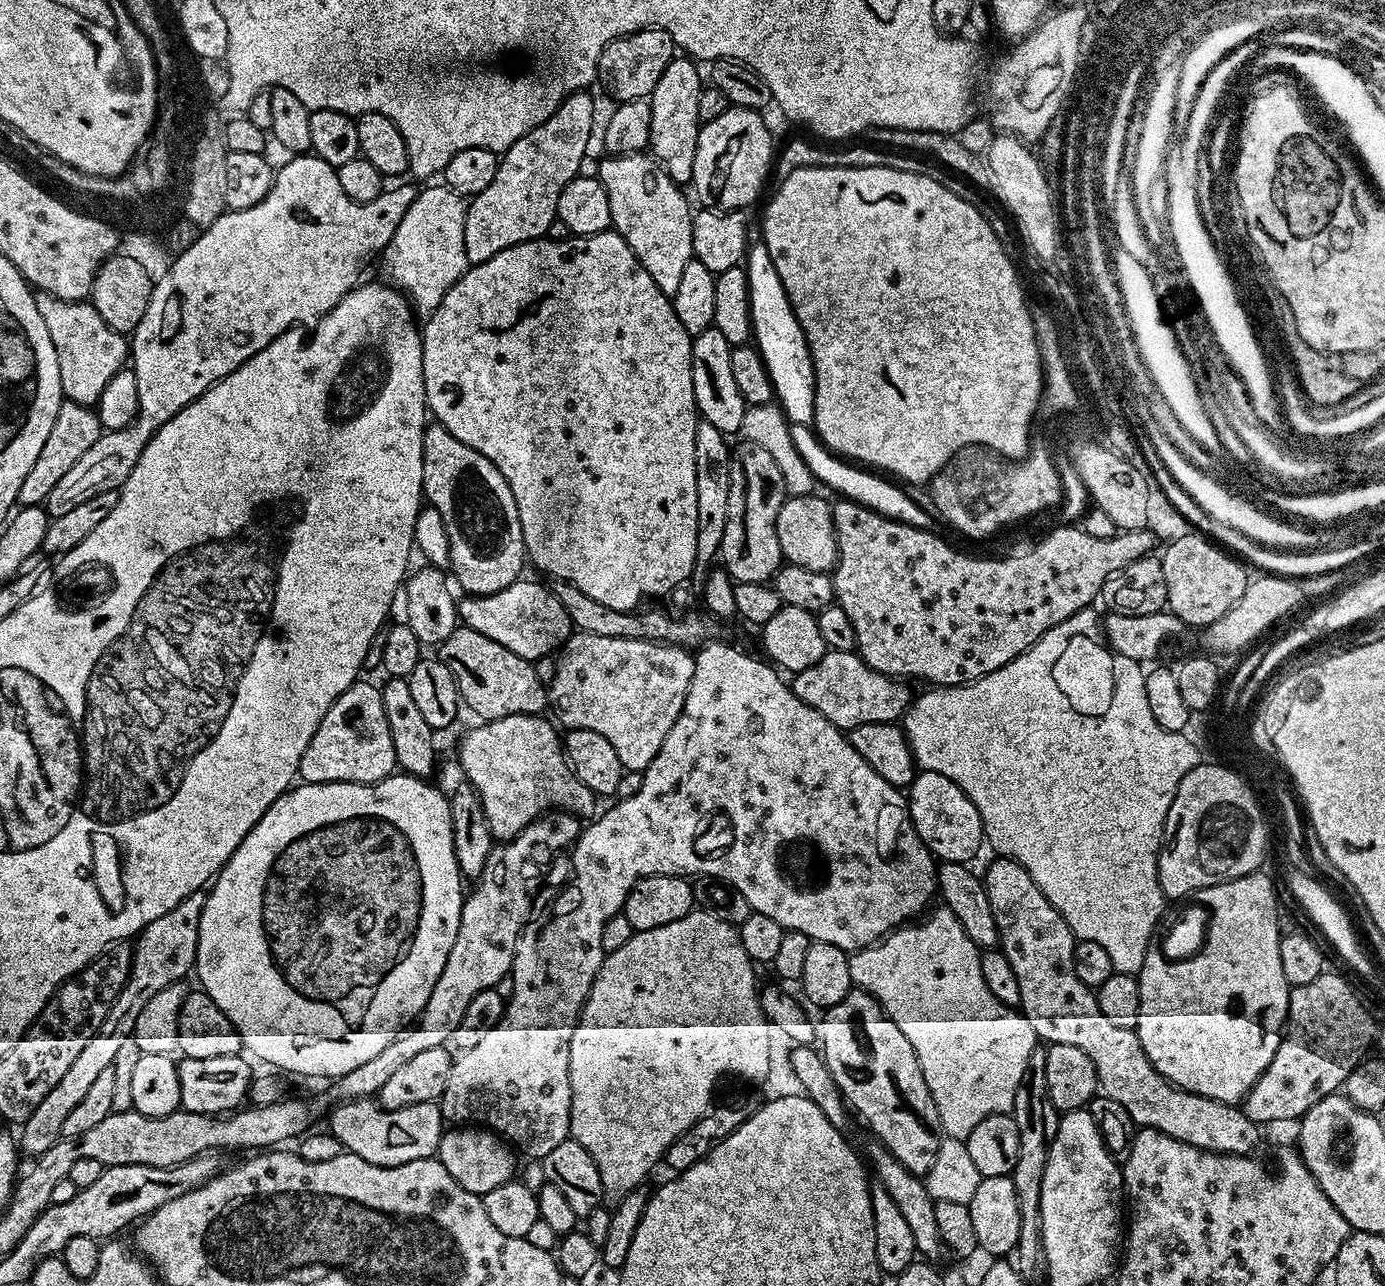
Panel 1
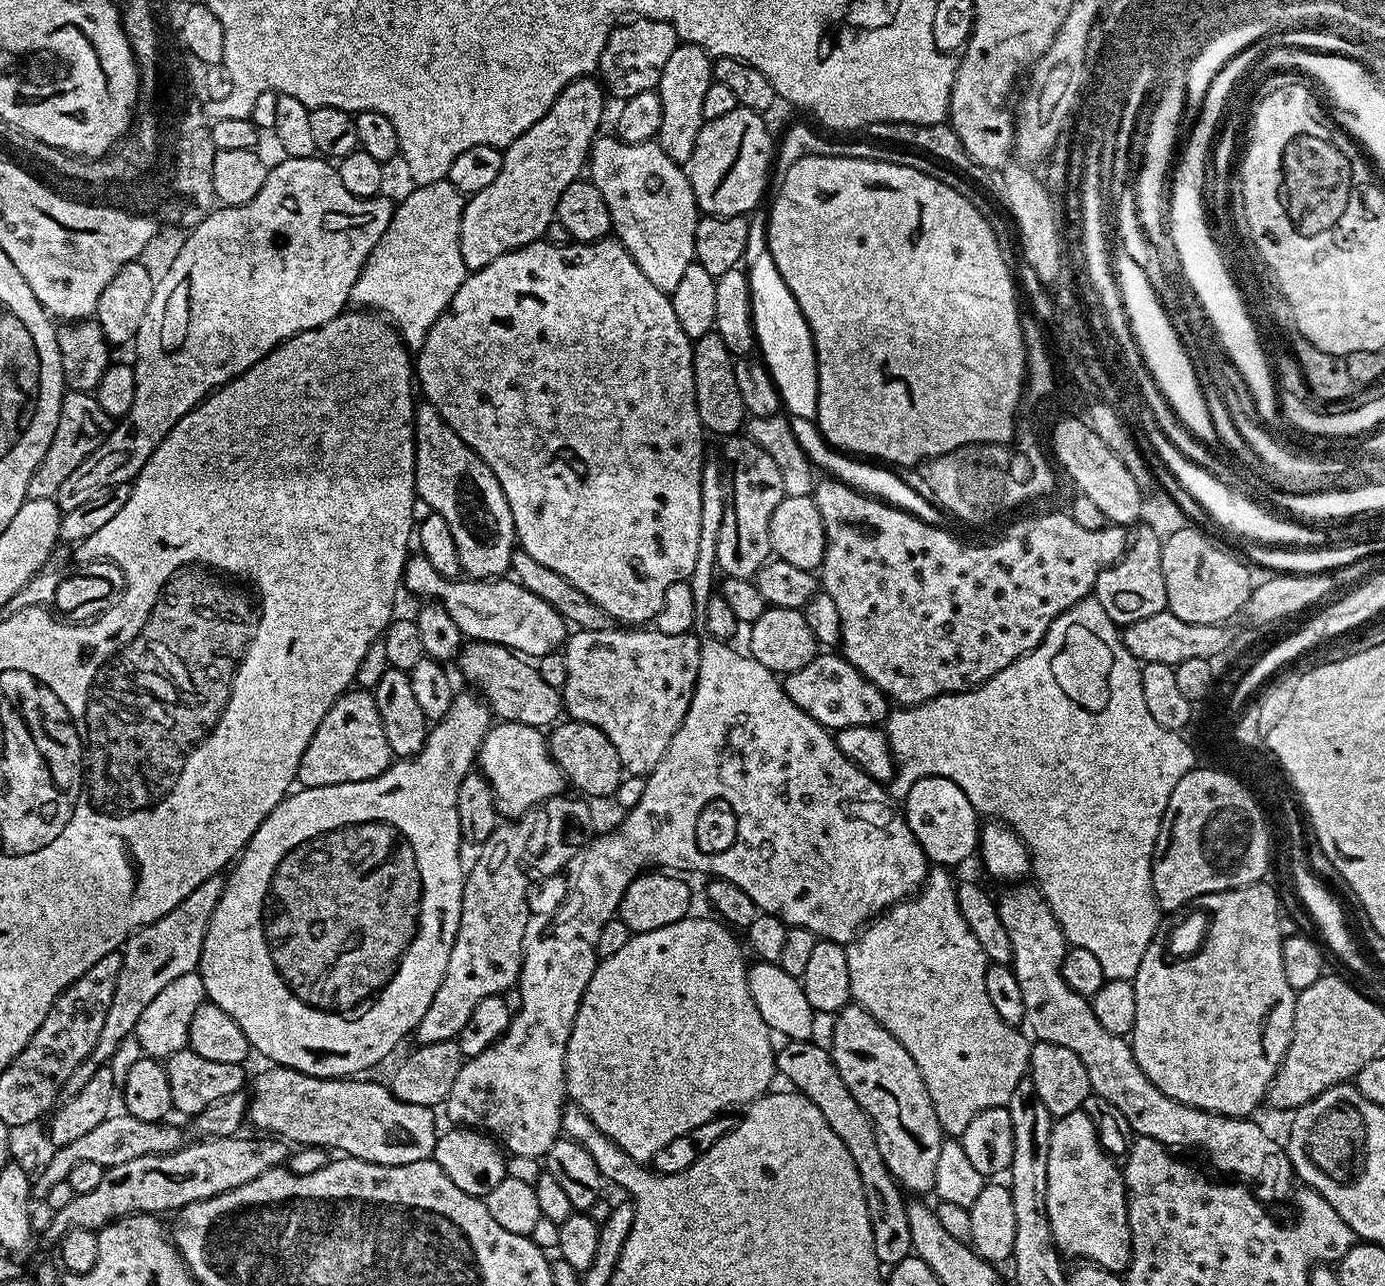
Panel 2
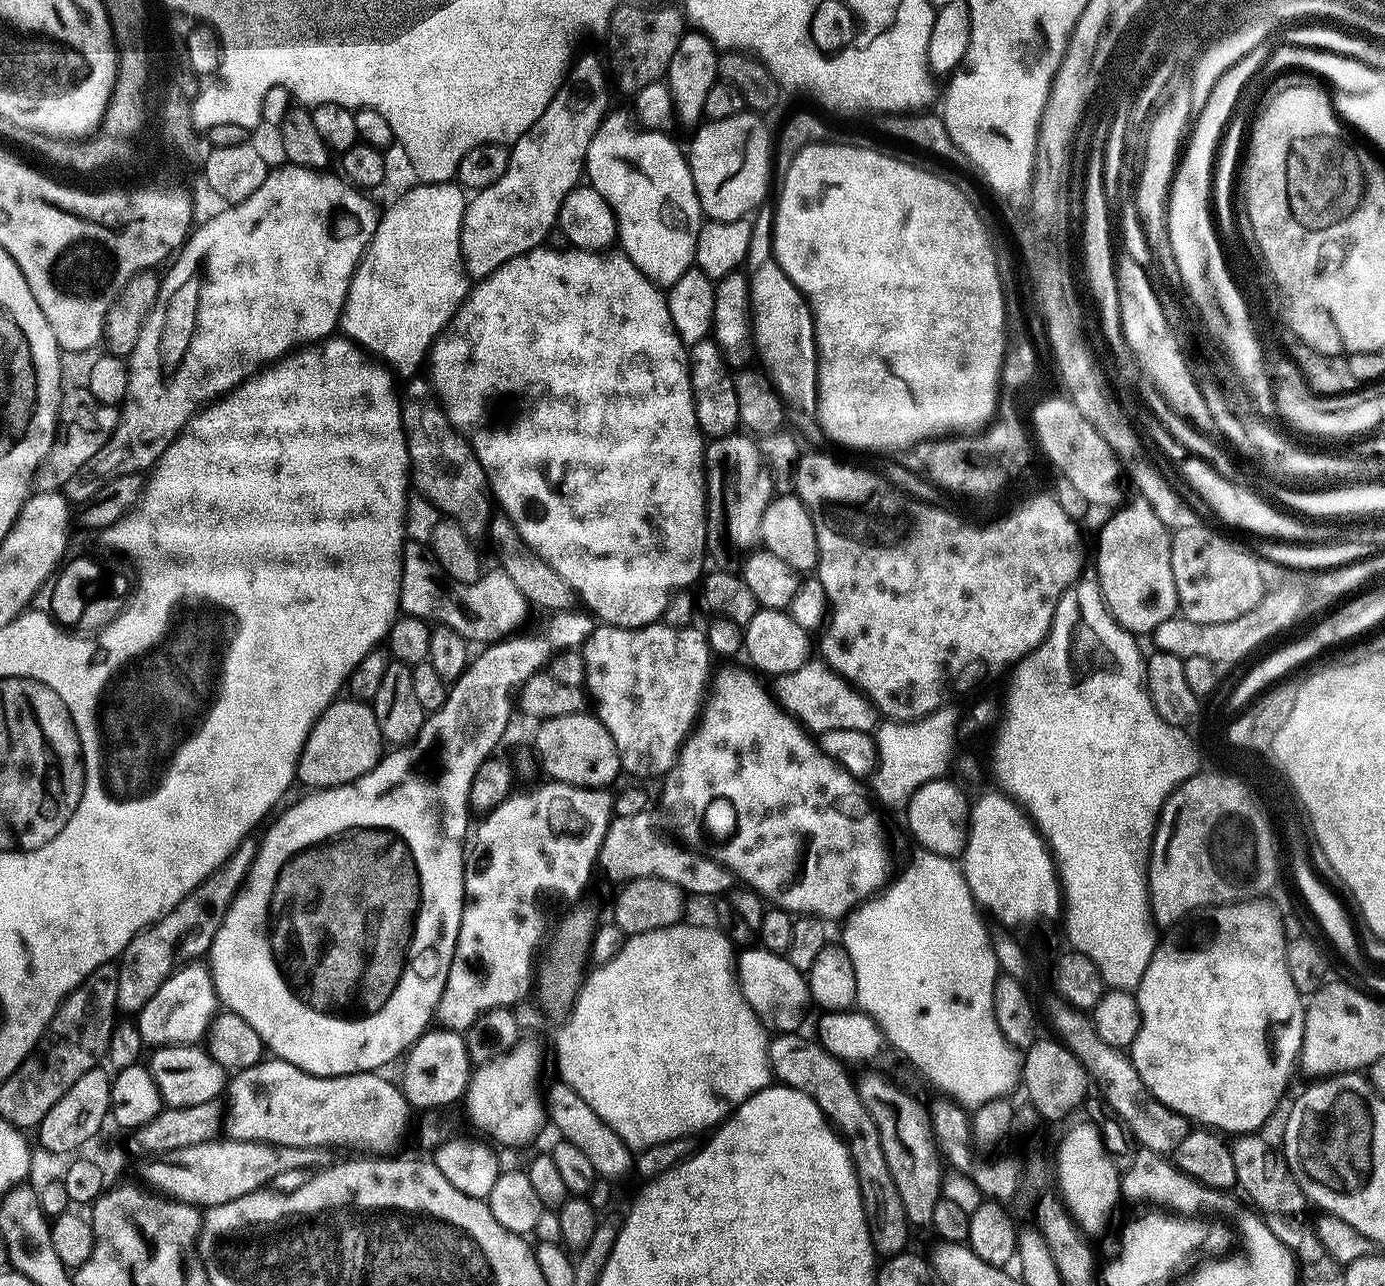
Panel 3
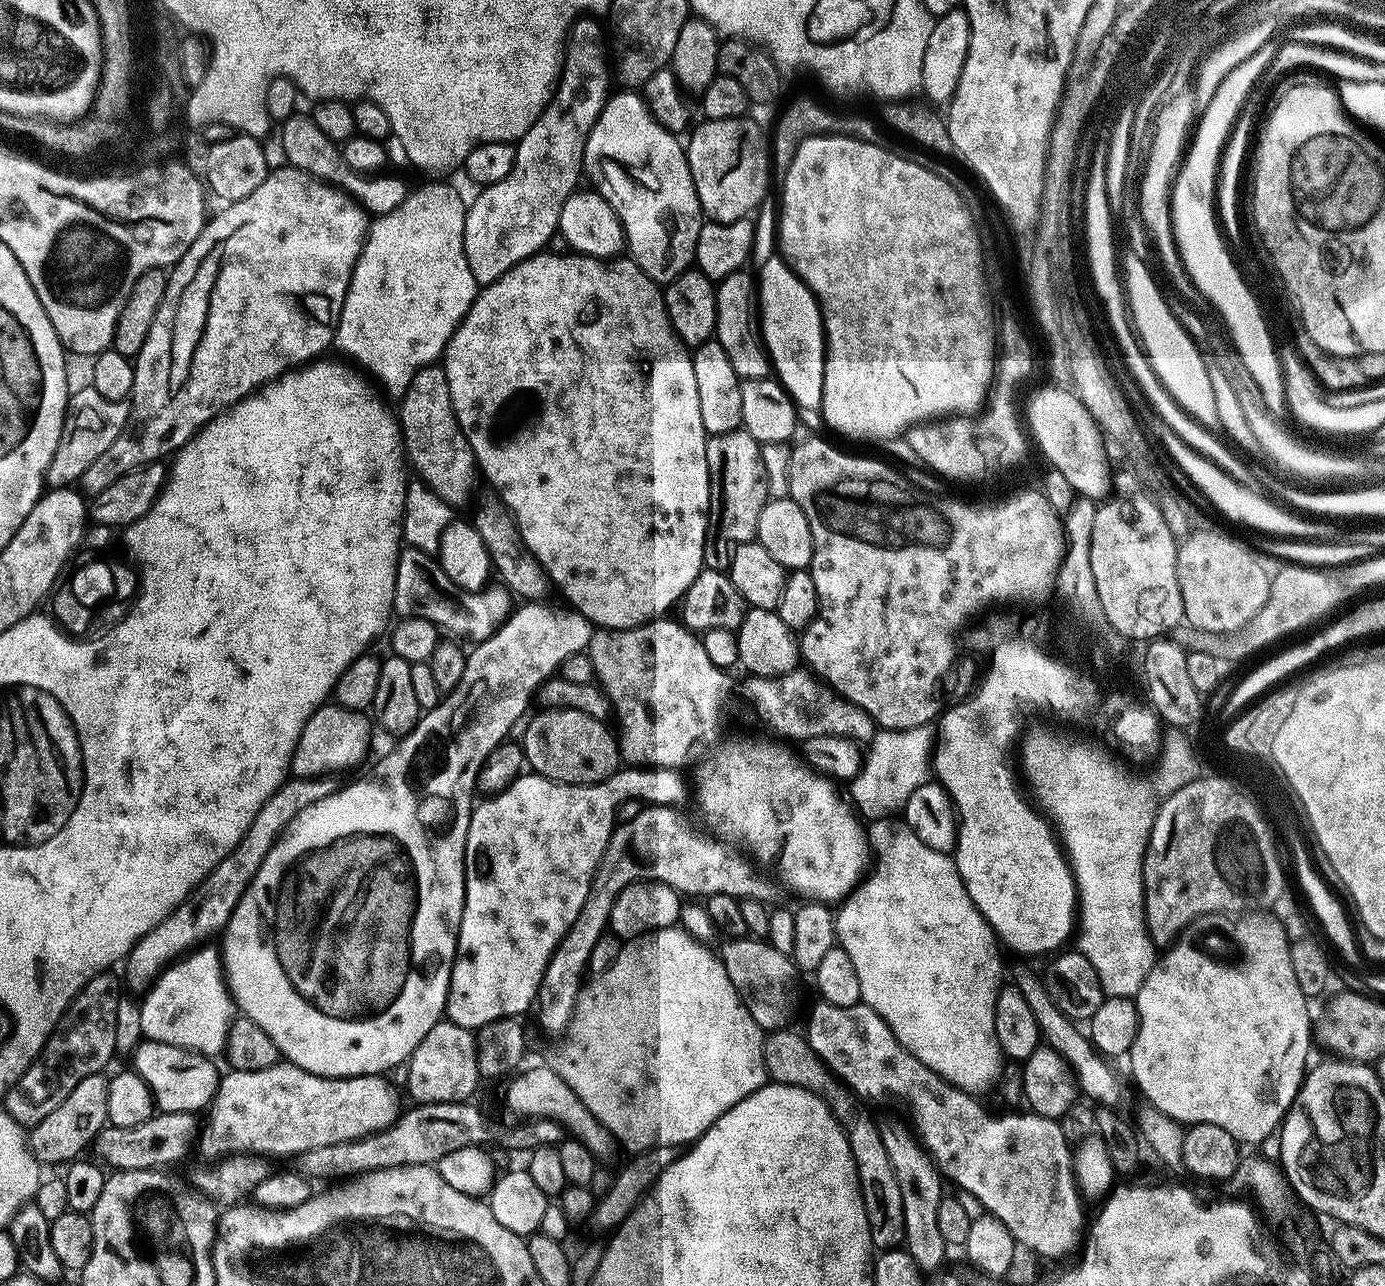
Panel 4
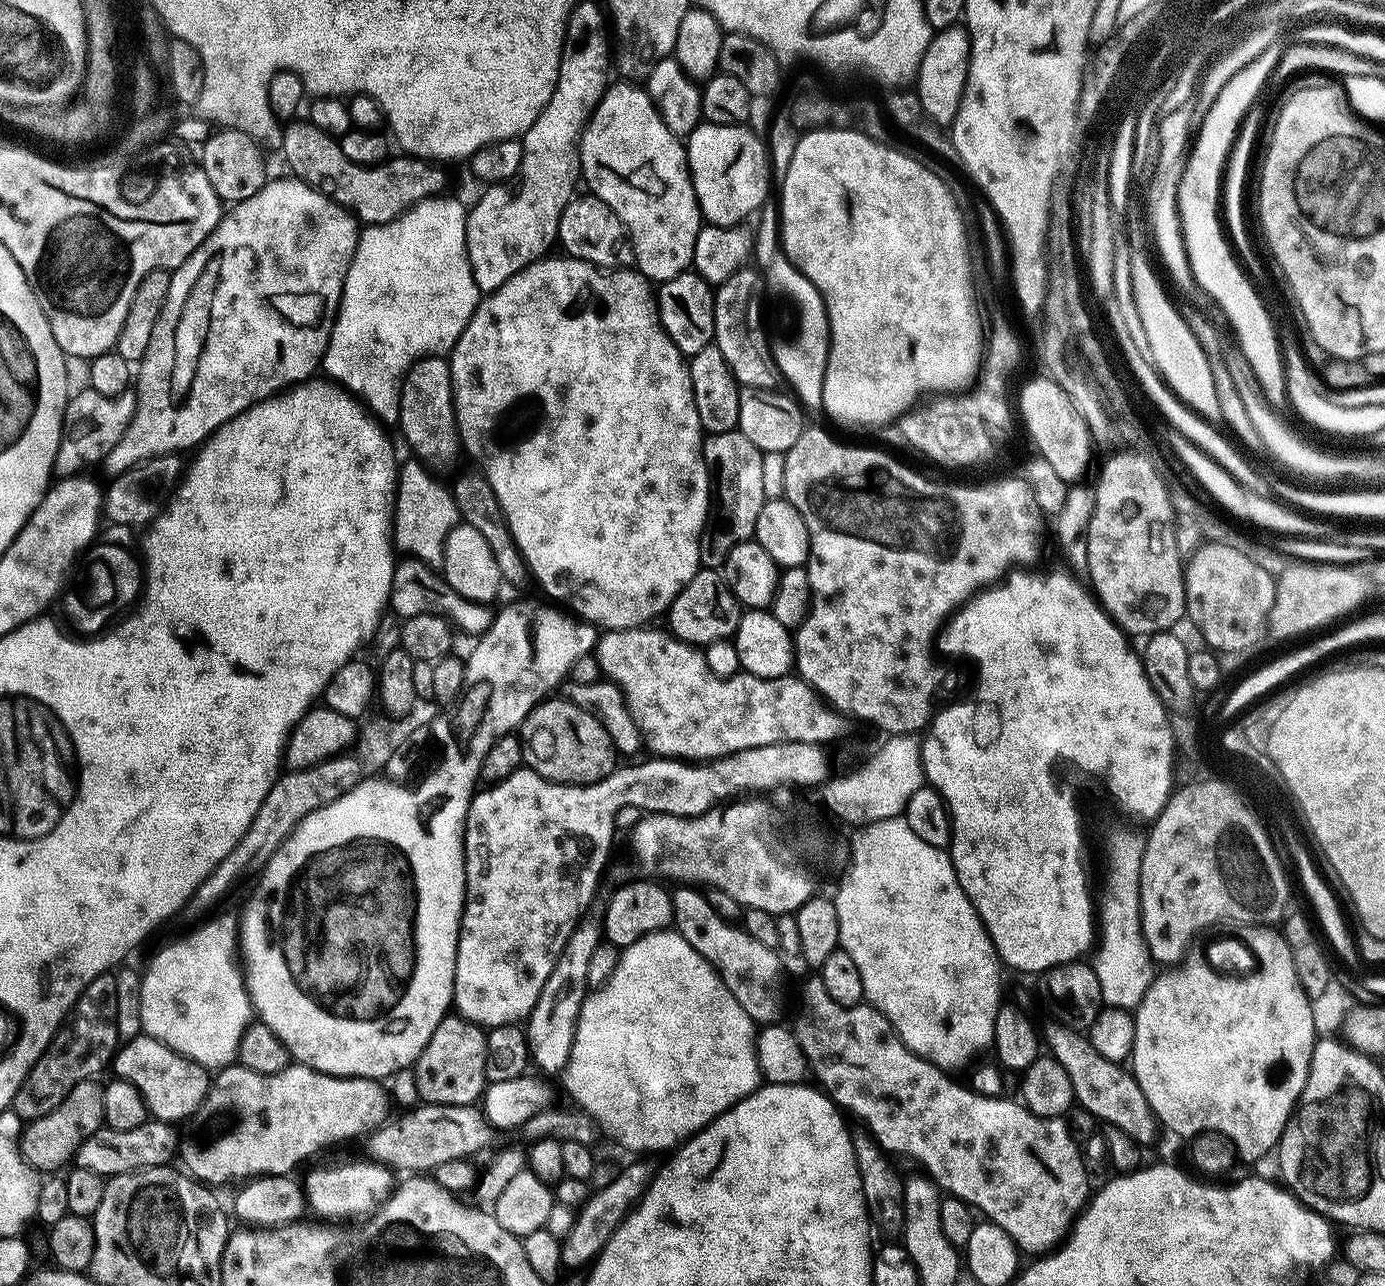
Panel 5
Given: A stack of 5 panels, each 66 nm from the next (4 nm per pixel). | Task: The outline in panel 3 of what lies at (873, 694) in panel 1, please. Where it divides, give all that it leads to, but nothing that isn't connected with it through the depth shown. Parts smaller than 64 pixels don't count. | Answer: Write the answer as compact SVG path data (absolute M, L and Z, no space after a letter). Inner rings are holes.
M809 659L798 670L777 676L771 683L776 703L809 733L819 734L826 730L872 732L877 727L878 713L872 701L855 684L824 663L823 659Z

